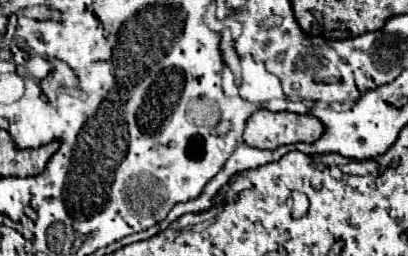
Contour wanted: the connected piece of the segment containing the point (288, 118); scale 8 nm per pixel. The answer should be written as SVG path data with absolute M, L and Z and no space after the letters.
M259 108L245 122L243 140L247 146L275 150L283 144L315 142L323 134L323 124L313 116L293 112L269 112Z

